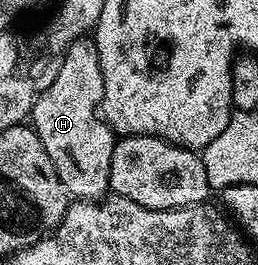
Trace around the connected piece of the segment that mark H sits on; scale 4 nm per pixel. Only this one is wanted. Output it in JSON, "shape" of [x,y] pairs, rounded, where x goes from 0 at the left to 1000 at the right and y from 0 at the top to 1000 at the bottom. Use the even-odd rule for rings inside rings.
{"shape":[[[322,140],[267,166],[244,196],[248,226],[217,268],[217,287],[186,313],[186,332],[143,355],[140,385],[116,430],[116,475],[140,513],[163,532],[194,608],[209,608],[217,664],[240,683],[248,717],[267,740],[310,758],[384,758],[422,732],[419,672],[426,668],[426,592],[450,558],[442,498],[403,460],[391,419],[403,381],[403,325],[395,321],[395,260],[388,204],[353,143]]]}

